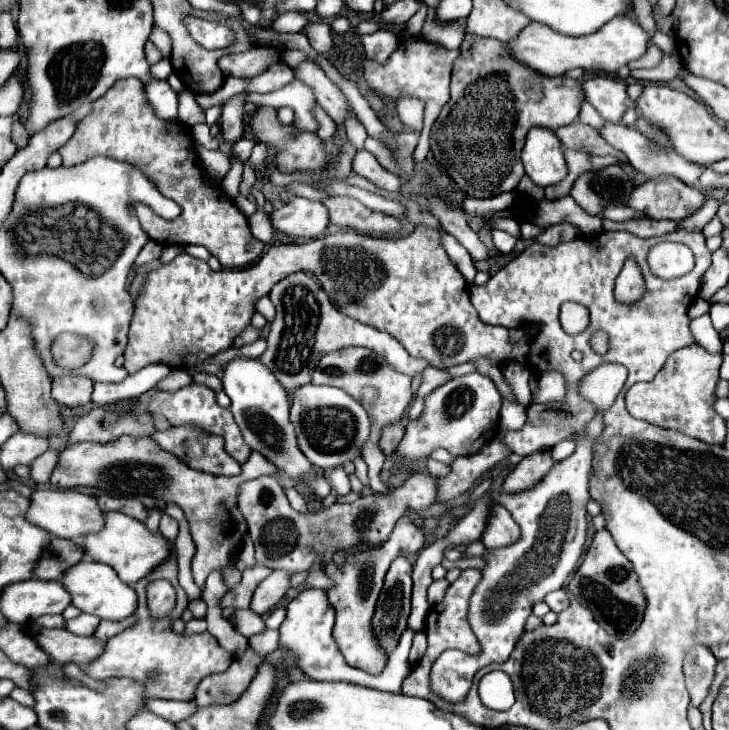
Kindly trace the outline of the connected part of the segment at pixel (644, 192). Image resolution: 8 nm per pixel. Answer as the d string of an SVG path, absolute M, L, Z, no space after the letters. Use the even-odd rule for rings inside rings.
M655 178L637 186L631 192L627 206L645 212L649 218L681 220L697 212L705 202L705 196L677 178Z

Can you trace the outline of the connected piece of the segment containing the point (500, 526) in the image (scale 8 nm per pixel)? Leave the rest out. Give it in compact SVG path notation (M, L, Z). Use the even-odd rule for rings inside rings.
M495 504L481 542L487 548L505 548L505 546L511 546L511 542L515 544L519 540L519 536L521 536L519 526L511 518L511 514L503 506Z

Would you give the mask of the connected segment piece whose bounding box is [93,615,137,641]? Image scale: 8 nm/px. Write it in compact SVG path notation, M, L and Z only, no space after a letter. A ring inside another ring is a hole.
M135 615L119 622L102 620L93 636L99 638L100 640L107 641L108 639L122 632L124 629L133 626L136 624L136 622L137 617Z

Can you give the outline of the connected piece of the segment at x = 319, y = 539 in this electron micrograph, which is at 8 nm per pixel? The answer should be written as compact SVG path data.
M415 474L405 482L405 486L395 490L389 488L387 494L363 494L353 504L333 504L331 508L315 512L293 510L283 488L273 476L261 476L239 486L239 510L249 524L249 536L255 544L257 564L271 570L291 570L293 574L309 570L319 554L329 558L337 550L349 550L355 546L381 546L391 536L391 530L403 512L427 510L435 498L437 478L429 474Z

